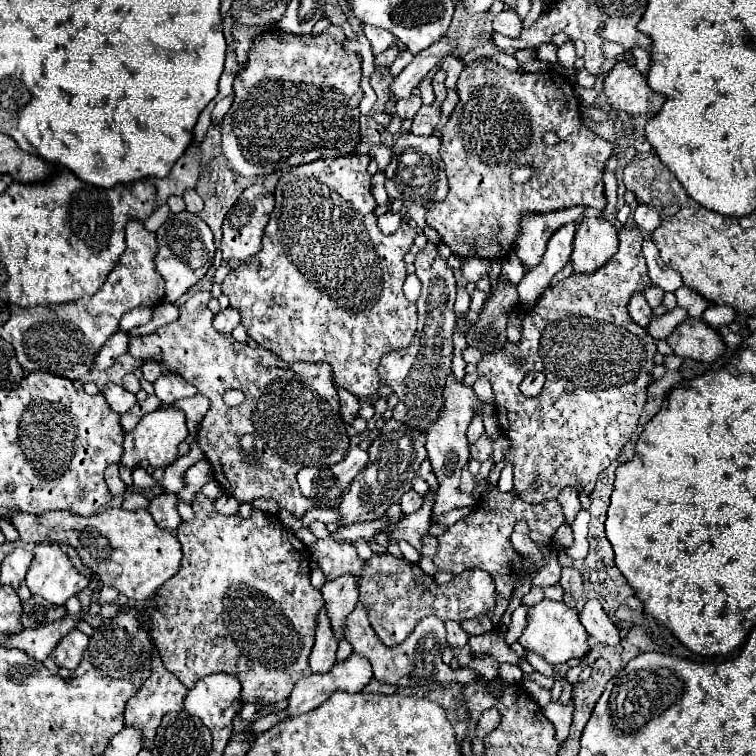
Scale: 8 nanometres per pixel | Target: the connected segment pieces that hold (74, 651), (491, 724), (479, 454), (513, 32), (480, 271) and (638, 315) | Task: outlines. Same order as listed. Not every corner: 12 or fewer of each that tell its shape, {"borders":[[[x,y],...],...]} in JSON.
{"borders":[[[71,630],[53,648],[49,658],[75,670],[89,638]],[[496,708],[482,713],[477,728],[477,737],[484,738],[493,731]],[[487,434],[471,444],[471,458],[485,462],[491,456]],[[505,8],[493,18],[493,30],[517,38],[523,22]],[[467,258],[463,262],[463,276],[475,282],[489,272],[489,260]],[[643,294],[629,302],[629,314],[637,326],[647,328],[653,318]]]}

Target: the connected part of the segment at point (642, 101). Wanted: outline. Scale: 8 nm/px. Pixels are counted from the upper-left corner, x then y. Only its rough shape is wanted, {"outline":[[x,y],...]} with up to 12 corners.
{"outline":[[619,60],[603,92],[613,110],[655,116],[665,96],[635,66]]}

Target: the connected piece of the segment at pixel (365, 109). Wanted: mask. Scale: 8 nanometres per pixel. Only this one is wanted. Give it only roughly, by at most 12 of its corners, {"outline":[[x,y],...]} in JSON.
{"outline":[[361,78],[361,114],[369,114],[377,96],[369,86],[369,78]]}

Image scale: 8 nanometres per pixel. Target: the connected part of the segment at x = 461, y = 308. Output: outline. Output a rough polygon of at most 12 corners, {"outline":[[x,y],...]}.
{"outline":[[457,284],[455,312],[469,310],[469,292]]}

